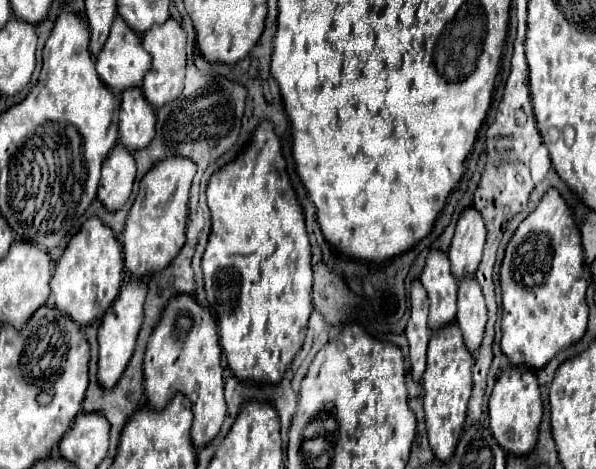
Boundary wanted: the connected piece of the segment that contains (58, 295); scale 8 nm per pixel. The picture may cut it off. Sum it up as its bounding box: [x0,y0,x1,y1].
[51,216,123,324]

